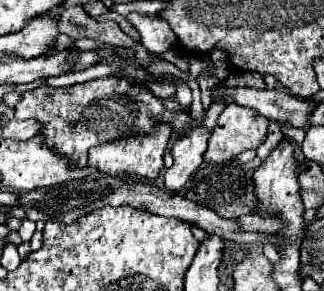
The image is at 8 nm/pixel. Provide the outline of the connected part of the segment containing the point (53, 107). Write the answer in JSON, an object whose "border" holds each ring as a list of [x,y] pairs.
{"border":[[[118,77],[94,79],[94,81],[80,83],[80,85],[58,87],[58,89],[50,87],[50,85],[36,87],[32,91],[24,93],[24,99],[16,107],[16,117],[18,119],[36,119],[36,121],[40,121],[44,125],[42,135],[46,137],[46,145],[56,149],[60,155],[70,157],[74,167],[86,167],[88,149],[94,147],[94,145],[114,141],[114,139],[126,137],[126,135],[134,135],[134,133],[152,133],[154,123],[156,123],[158,117],[172,123],[172,127],[178,135],[182,135],[192,125],[192,119],[190,119],[188,113],[170,113],[168,109],[164,109],[162,101],[158,97],[154,97],[144,85],[134,85],[128,79],[118,79]]]}

